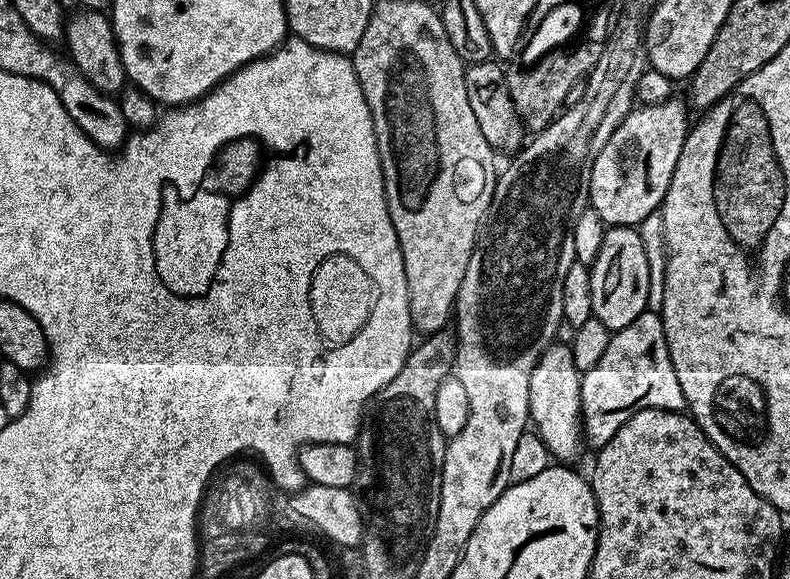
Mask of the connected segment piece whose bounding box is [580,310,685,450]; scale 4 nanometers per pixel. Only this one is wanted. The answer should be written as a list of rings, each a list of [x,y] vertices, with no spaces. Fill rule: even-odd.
[[[645,310],[622,330],[611,333],[602,358],[580,377],[583,404],[583,439],[596,450],[604,447],[636,412],[644,408],[665,408],[679,412],[685,407],[684,395],[668,353],[664,317],[656,310]]]

